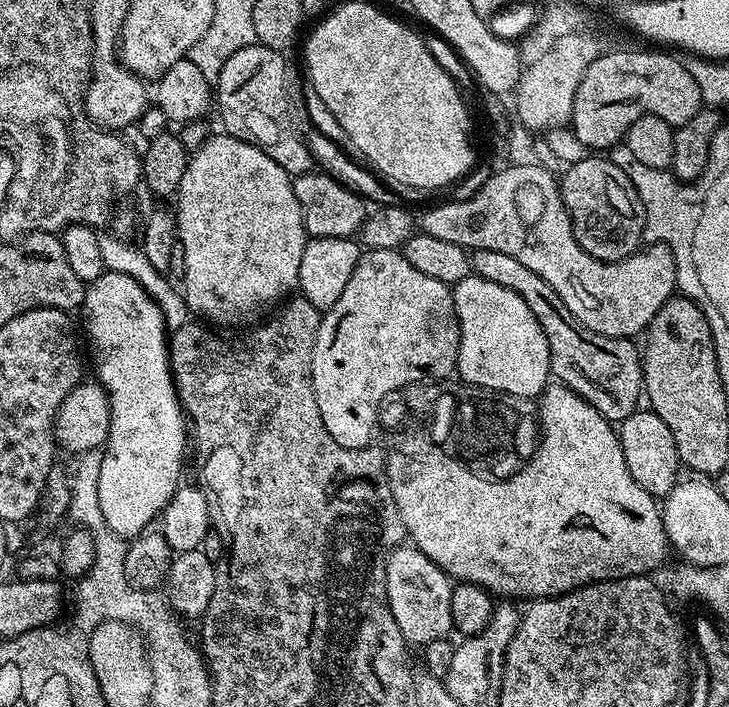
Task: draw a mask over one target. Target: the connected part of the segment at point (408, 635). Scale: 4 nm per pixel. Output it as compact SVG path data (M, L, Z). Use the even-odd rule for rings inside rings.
M410 544L392 549L385 566L388 605L405 641L423 646L430 641L445 639L453 629L450 614L451 579L436 563Z

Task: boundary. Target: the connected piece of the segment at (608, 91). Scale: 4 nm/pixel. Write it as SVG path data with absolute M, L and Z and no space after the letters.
M608 50L603 56L598 57L594 62L591 62L589 69L586 70L585 76L581 80L581 84L577 88L577 94L573 102L572 119L570 121L570 129L574 135L584 143L588 150L609 150L619 145L621 141L627 137L628 127L634 122L638 122L638 118L643 116L653 116L654 118L662 118L662 122L671 124L673 129L682 127L686 122L690 122L690 118L694 118L694 114L698 114L702 110L702 101L700 98L700 87L698 82L694 82L694 74L690 74L690 70L686 70L684 60L678 58L675 60L672 56L667 56L667 51L656 50L660 52L614 52Z

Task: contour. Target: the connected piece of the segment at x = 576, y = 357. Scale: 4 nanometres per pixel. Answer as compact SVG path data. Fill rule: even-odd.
M476 250L471 253L473 273L486 282L498 282L498 286L506 286L506 290L514 290L526 306L538 318L542 330L546 334L546 342L550 346L552 372L559 383L567 384L579 390L580 396L594 410L598 410L610 422L625 420L632 412L637 411L644 391L644 366L642 352L636 348L631 339L618 336L603 336L578 322L570 310L566 310L566 302L554 294L554 290L545 280L538 278L534 270L522 266L518 258L510 254L502 254L498 250ZM584 380L589 380L596 388L583 388Z

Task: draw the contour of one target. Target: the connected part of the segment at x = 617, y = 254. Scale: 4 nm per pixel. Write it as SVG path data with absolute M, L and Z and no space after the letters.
M588 154L584 160L569 164L559 177L560 197L570 214L574 238L586 254L606 262L618 262L641 247L644 208L638 191L609 158Z

